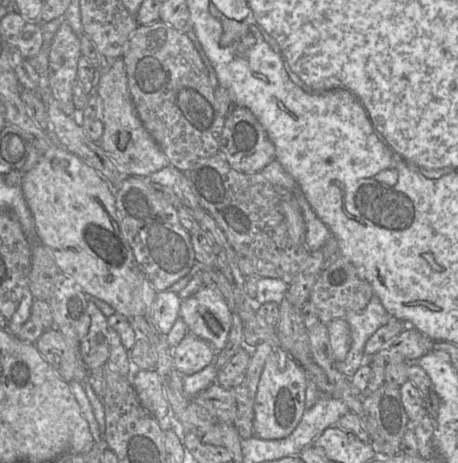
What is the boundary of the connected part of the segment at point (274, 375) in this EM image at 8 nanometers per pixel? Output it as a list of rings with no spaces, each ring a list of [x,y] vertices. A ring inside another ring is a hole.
[[[274,349],[267,357],[254,401],[254,437],[279,440],[288,437],[305,411],[305,390],[309,376],[283,349]]]

